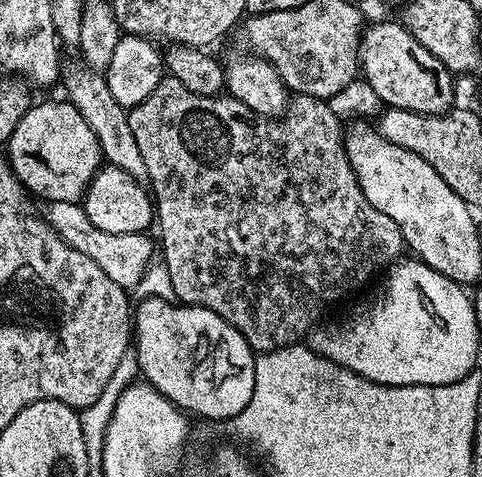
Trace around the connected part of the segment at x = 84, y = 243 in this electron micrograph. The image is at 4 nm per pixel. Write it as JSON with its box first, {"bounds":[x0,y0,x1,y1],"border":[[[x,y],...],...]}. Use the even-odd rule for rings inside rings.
{"bounds":[45,202,157,290],"border":[[[50,202],[46,208],[45,219],[52,230],[62,240],[69,242],[73,250],[81,250],[81,254],[89,254],[89,258],[93,258],[93,262],[97,262],[97,266],[101,266],[101,270],[105,270],[105,274],[109,274],[109,278],[117,282],[117,286],[128,290],[134,289],[156,259],[157,244],[152,237],[152,241],[150,240],[150,235],[142,232],[109,234],[105,230],[97,230],[97,226],[89,222],[89,214],[85,214],[82,203]]]}

